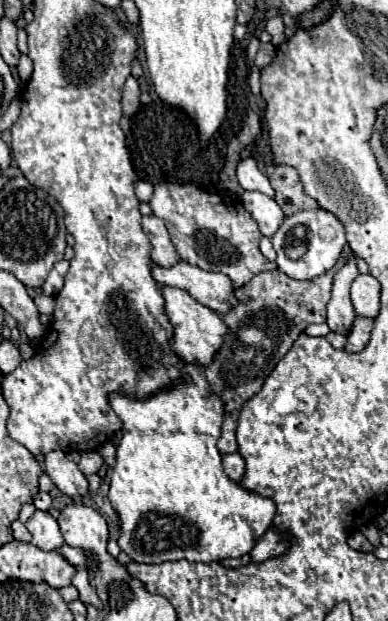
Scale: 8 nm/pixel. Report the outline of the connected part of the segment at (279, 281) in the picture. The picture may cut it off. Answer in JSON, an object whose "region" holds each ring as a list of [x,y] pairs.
{"region":[[[346,244],[342,248],[336,266],[324,272],[318,280],[300,282],[286,276],[282,270],[272,270],[254,276],[252,282],[236,290],[240,304],[222,316],[224,324],[228,326],[228,334],[224,336],[224,346],[214,356],[212,364],[204,368],[204,376],[210,390],[224,402],[226,420],[222,422],[222,436],[216,442],[222,454],[230,454],[238,450],[234,432],[238,426],[242,404],[262,388],[266,376],[284,358],[284,354],[292,348],[294,340],[304,332],[308,324],[326,322],[326,304],[330,300],[332,278],[350,258],[352,258],[352,250]]]}

